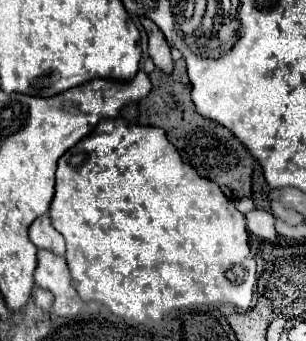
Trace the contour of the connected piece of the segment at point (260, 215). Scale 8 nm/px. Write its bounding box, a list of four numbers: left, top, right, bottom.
[246,209,276,243]

